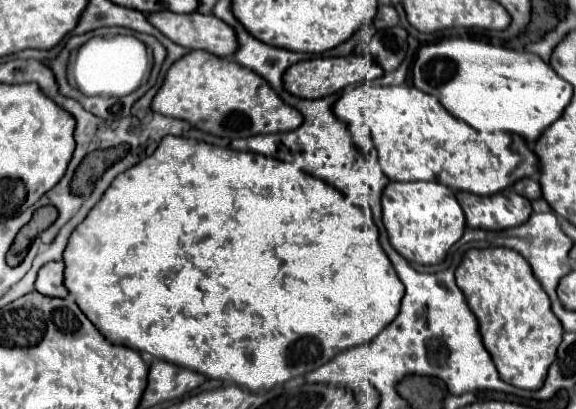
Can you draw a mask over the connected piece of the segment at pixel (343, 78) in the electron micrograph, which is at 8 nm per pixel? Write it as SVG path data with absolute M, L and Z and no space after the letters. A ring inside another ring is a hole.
M367 51L365 55L347 55L347 57L315 57L307 61L299 61L291 65L285 73L285 89L303 99L321 99L341 91L347 85L373 81L385 75L385 71L375 63L375 59Z

